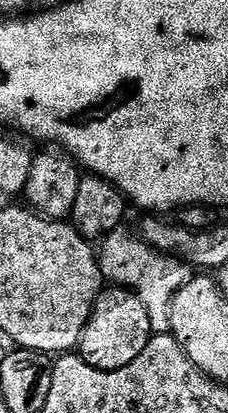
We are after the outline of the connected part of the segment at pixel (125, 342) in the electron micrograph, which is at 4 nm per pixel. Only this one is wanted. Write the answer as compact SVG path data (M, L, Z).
M105 287L97 294L76 352L99 371L119 371L143 355L143 347L147 347L154 335L147 306L139 295L131 289Z

